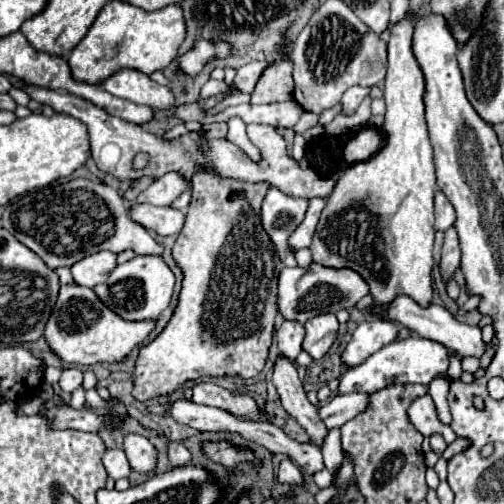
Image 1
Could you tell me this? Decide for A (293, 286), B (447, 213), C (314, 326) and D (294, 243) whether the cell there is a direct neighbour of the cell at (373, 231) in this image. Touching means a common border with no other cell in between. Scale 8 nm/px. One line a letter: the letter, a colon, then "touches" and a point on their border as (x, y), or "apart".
A: touches (346, 268)
B: touches (433, 210)
C: apart
D: touches (317, 223)

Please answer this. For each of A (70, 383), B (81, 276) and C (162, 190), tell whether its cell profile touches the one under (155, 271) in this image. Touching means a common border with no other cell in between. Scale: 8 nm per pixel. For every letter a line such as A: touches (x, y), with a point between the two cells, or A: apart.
A: apart
B: touches (107, 278)
C: apart

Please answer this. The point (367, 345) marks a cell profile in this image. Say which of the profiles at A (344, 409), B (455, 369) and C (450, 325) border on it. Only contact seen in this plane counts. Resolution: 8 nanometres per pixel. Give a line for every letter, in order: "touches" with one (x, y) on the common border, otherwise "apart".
A: apart
B: apart
C: touches (395, 322)

